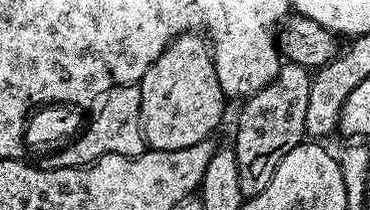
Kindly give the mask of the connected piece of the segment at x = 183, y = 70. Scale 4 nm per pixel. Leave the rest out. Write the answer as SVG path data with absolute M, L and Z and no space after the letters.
M191 32L173 38L164 52L144 72L140 83L140 112L142 134L145 145L151 150L179 150L192 148L192 144L200 144L200 140L211 137L214 129L222 122L222 113L226 110L228 99L222 93L220 80L216 76L214 55L210 52L207 39L201 33Z

